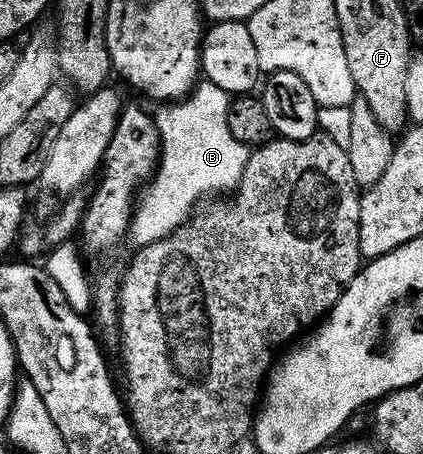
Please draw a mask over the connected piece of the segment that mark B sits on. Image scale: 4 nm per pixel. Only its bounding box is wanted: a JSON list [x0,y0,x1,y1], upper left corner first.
[128,80,250,240]

